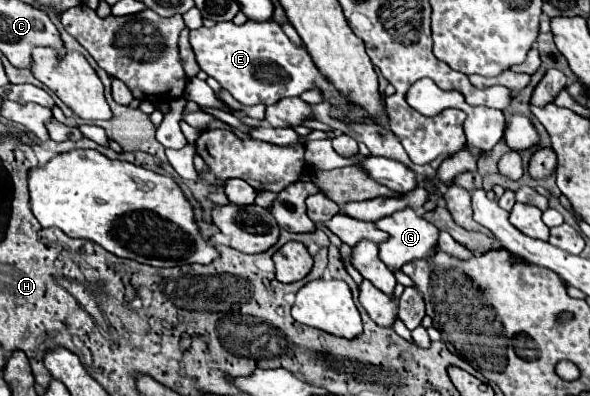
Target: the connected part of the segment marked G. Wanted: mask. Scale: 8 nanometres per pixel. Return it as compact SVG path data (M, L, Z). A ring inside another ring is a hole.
M411 208L383 216L375 226L389 234L387 242L379 244L379 258L391 270L401 268L411 260L431 256L439 238L439 230Z

